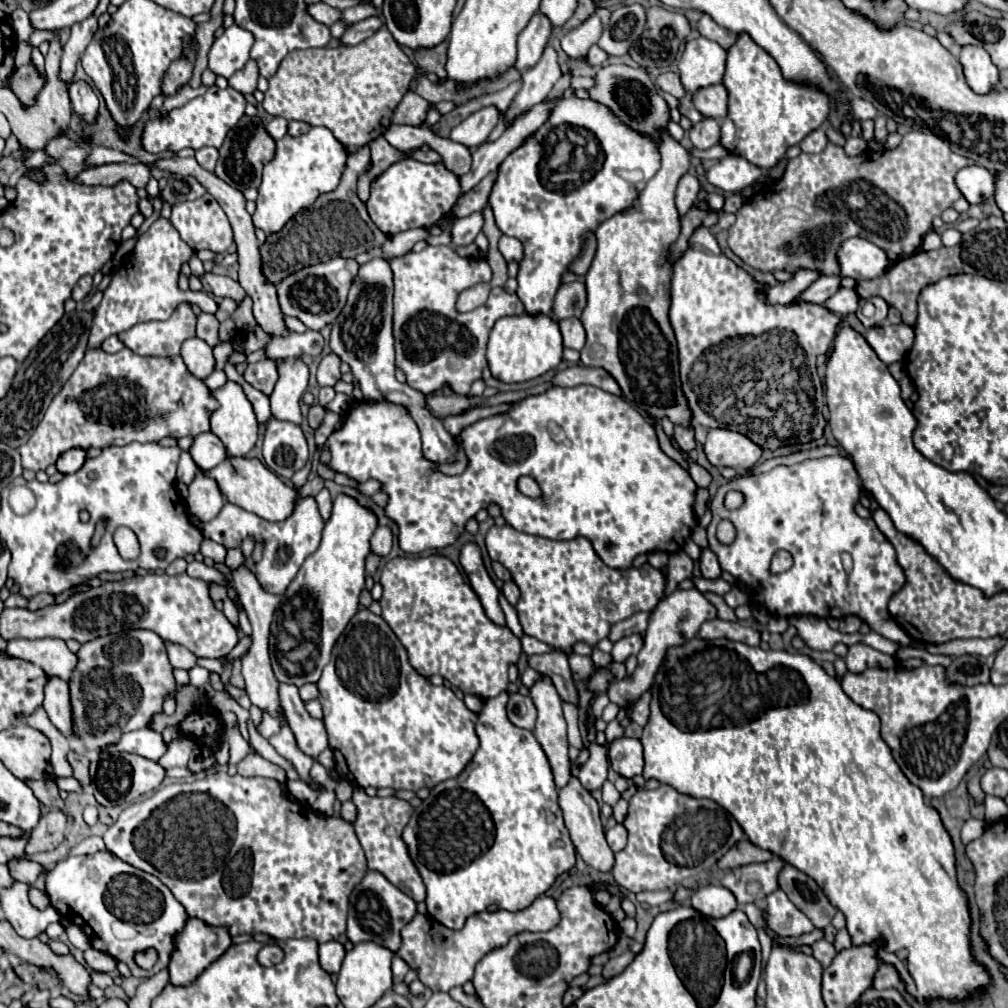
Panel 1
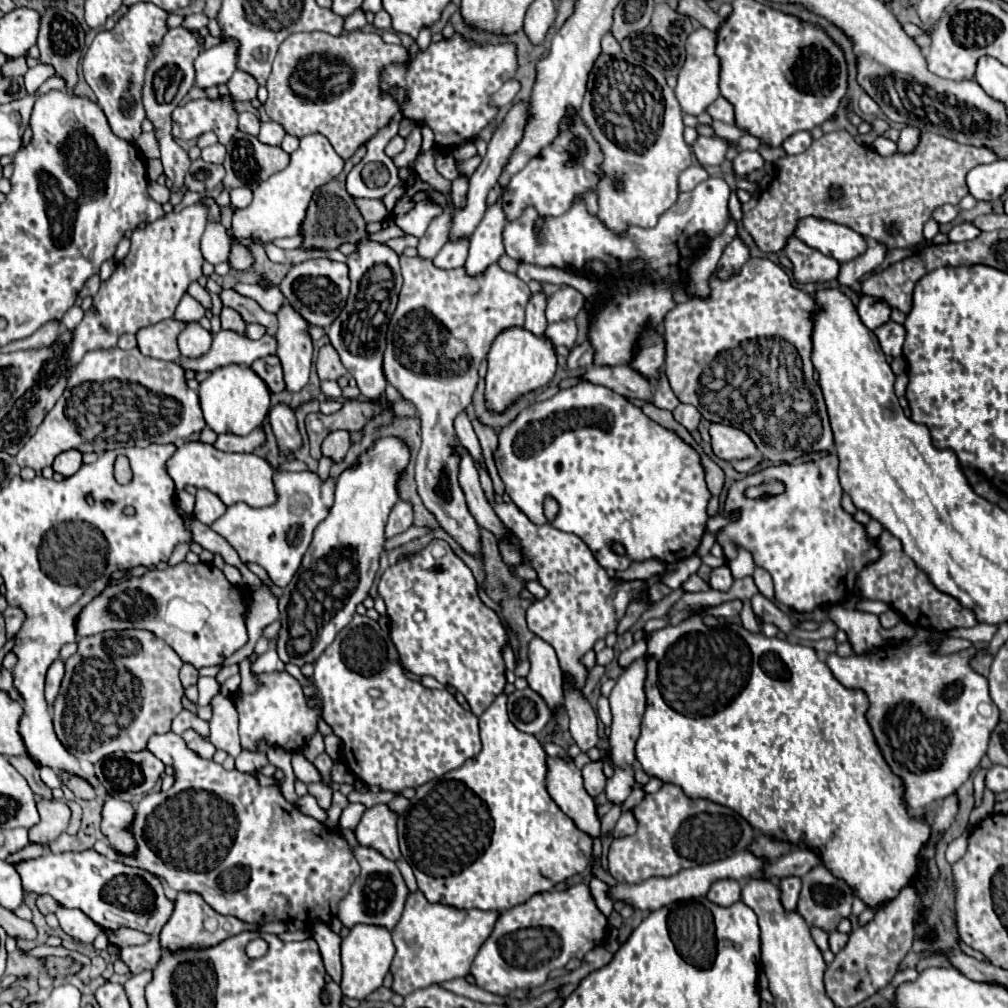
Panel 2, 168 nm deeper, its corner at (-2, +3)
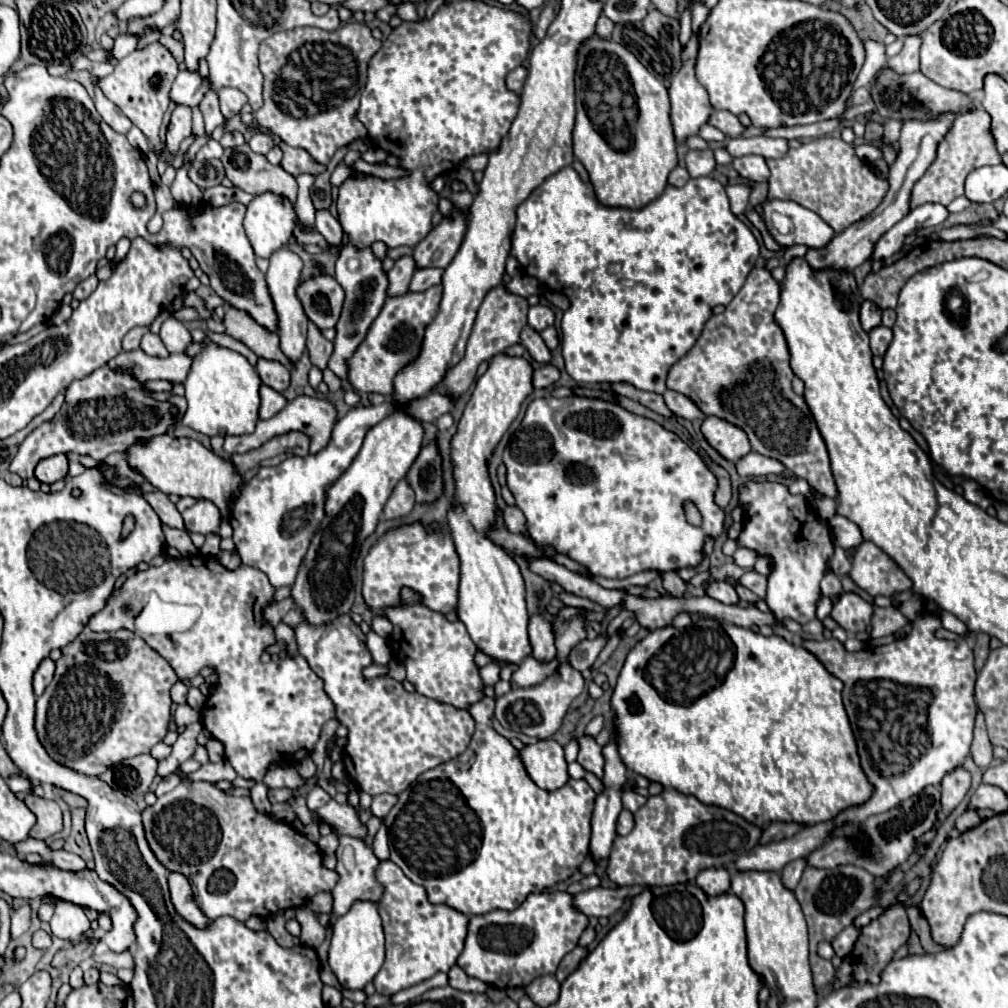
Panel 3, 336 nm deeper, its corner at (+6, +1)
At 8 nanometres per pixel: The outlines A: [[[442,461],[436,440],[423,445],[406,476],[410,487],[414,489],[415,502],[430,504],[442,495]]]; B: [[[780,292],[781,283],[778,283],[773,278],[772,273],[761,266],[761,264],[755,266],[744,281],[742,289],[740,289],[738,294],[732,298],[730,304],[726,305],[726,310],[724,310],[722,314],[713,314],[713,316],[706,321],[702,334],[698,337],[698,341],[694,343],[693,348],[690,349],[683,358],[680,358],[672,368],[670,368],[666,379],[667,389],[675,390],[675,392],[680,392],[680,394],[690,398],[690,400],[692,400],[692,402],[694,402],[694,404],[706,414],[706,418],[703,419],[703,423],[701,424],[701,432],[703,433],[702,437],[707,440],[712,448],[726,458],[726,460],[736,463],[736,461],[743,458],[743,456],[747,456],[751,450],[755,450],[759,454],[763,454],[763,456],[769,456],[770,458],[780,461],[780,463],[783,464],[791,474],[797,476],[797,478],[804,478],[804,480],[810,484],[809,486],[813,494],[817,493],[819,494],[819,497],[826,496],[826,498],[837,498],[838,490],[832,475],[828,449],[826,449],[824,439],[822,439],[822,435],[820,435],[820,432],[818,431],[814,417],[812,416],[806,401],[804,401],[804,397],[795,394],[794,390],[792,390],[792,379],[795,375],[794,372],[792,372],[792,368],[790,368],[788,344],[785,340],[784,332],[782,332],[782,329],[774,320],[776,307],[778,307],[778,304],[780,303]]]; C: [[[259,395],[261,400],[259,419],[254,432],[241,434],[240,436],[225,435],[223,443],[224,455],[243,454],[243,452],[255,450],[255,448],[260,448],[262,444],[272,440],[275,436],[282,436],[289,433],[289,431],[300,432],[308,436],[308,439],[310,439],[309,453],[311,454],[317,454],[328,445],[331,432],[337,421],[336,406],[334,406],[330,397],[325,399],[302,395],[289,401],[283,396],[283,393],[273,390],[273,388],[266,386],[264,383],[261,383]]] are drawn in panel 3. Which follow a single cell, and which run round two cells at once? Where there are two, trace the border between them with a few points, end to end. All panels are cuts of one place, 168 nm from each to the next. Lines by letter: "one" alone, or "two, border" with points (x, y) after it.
A: one
B: two, border (706, 417), (708, 415), (716, 415), (737, 425), (745, 433), (753, 449)
C: two, border (289, 401), (276, 414), (266, 419), (259, 419)

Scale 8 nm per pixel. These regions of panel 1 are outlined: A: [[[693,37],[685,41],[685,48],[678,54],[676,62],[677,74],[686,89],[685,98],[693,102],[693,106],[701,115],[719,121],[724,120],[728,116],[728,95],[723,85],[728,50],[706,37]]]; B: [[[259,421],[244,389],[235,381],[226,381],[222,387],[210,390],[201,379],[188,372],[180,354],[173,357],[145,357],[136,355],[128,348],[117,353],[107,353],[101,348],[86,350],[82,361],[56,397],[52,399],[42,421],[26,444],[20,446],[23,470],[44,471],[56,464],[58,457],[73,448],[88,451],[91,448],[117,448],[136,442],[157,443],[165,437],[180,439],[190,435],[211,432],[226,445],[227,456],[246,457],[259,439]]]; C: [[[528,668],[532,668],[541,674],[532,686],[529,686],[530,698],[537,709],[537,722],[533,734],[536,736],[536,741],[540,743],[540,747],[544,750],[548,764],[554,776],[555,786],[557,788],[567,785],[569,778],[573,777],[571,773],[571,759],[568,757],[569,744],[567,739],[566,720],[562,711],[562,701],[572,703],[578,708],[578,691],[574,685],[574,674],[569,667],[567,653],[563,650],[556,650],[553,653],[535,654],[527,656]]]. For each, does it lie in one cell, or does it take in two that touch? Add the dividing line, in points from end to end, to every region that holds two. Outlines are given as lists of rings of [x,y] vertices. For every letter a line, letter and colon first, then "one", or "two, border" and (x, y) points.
A: two, border (722, 84), (711, 84), (700, 88), (691, 99)
B: two, border (210, 390), (209, 394), (216, 401), (216, 406), (208, 417), (209, 431)
C: two, border (541, 674), (545, 673), (551, 679), (562, 700)

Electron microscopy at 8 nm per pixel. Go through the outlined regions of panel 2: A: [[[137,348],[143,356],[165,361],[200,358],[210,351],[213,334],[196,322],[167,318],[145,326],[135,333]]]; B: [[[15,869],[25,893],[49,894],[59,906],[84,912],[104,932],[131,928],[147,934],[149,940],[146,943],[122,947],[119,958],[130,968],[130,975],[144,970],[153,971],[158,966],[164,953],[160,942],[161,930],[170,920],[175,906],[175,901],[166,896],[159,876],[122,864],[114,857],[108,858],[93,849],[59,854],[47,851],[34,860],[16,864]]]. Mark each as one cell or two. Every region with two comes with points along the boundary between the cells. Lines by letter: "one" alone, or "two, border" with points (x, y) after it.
A: two, border (187, 323), (177, 337), (177, 345), (181, 357)
B: one

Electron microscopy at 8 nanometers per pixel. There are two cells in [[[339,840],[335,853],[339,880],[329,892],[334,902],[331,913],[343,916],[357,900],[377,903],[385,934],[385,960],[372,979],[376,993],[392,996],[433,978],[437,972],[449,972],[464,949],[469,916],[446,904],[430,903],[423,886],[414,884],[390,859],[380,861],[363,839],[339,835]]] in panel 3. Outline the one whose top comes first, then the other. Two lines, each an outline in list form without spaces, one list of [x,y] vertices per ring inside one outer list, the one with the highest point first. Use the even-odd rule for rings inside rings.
[[[339,835],[339,845],[336,850],[337,864],[335,872],[338,873],[339,880],[333,891],[329,892],[333,897],[333,907],[331,913],[334,917],[343,916],[350,910],[350,907],[357,900],[369,900],[378,903],[382,896],[382,886],[378,883],[377,872],[378,863],[381,862],[363,839],[351,838],[351,836]]]
[[[390,859],[378,863],[375,876],[383,889],[377,907],[385,934],[384,965],[372,979],[376,993],[392,996],[437,972],[449,972],[464,949],[469,916],[446,904],[430,903],[426,889],[414,884]]]

